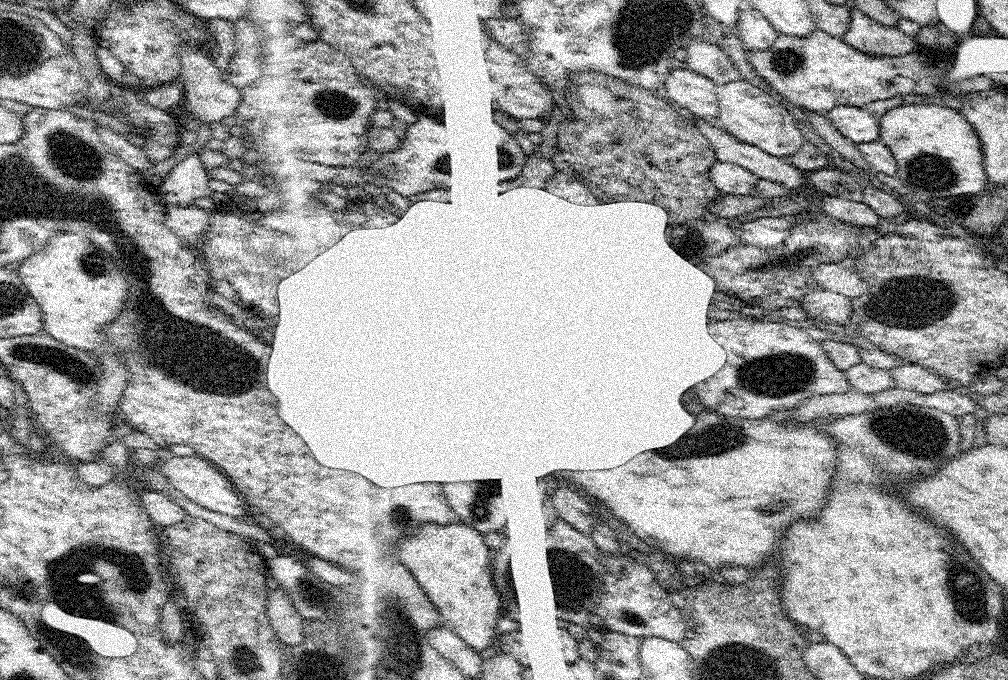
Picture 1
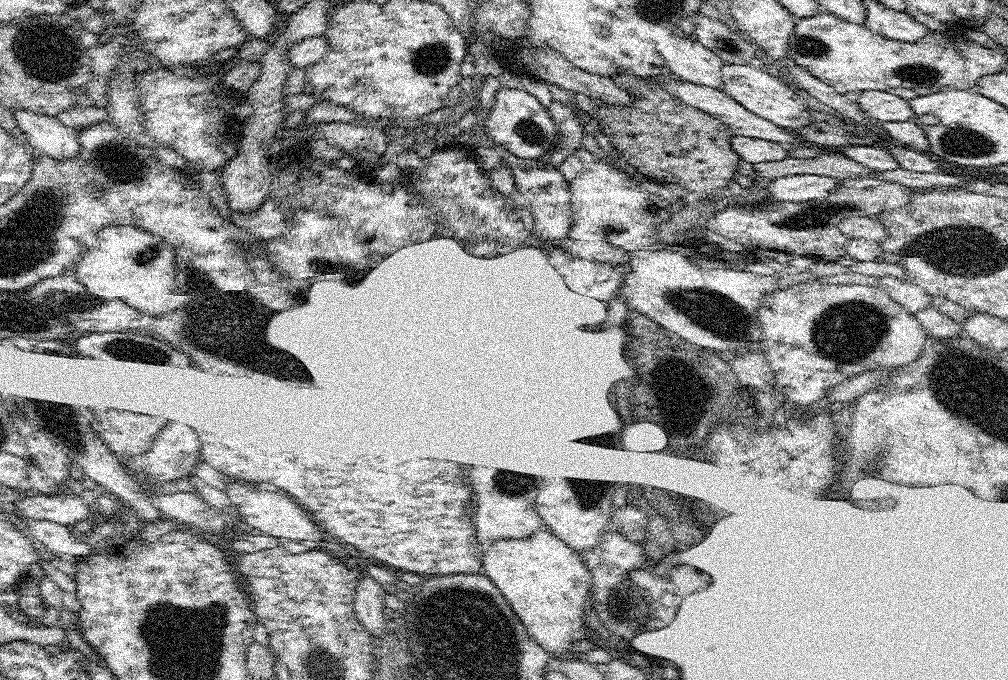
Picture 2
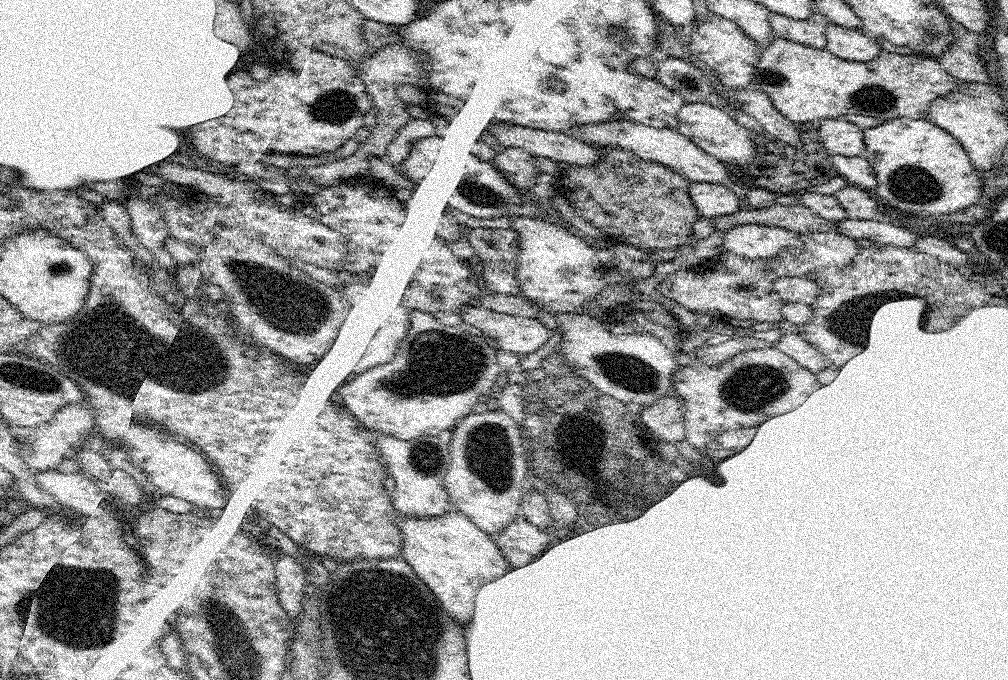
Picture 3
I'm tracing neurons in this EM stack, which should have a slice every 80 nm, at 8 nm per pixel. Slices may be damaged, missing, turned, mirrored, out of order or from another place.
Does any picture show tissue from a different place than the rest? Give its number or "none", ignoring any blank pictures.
none

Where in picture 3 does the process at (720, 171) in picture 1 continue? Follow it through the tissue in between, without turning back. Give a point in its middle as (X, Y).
(710, 200)

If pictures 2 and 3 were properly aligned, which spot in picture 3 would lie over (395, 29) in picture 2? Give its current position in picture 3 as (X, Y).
(275, 104)

